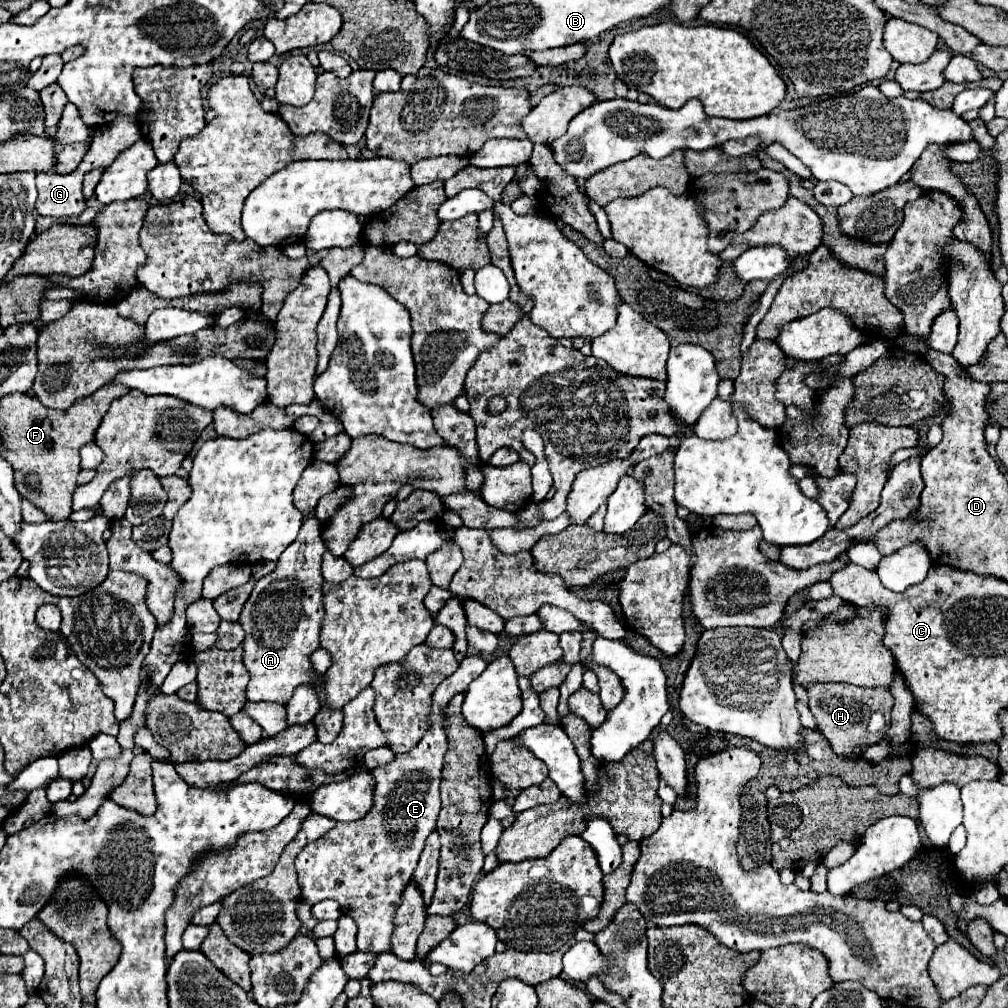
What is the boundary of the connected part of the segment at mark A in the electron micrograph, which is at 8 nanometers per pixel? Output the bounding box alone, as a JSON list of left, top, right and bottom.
[239,514,327,704]

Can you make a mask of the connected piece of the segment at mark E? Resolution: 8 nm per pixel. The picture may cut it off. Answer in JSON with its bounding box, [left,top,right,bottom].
[295,654,487,952]

